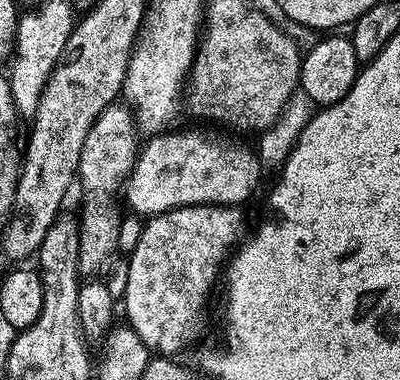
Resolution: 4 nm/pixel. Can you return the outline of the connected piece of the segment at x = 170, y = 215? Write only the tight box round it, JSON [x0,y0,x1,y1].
[125,205,246,357]

